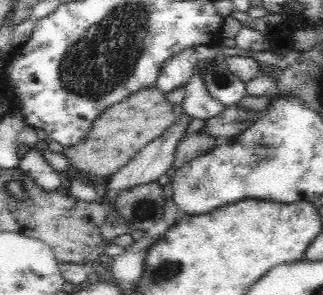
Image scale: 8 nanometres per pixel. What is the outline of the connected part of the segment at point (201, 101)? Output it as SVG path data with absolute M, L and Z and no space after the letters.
M195 68L194 76L183 86L184 98L178 105L178 113L183 113L190 118L200 118L200 120L208 120L225 109L223 104L214 100L205 82L200 75L201 72Z

